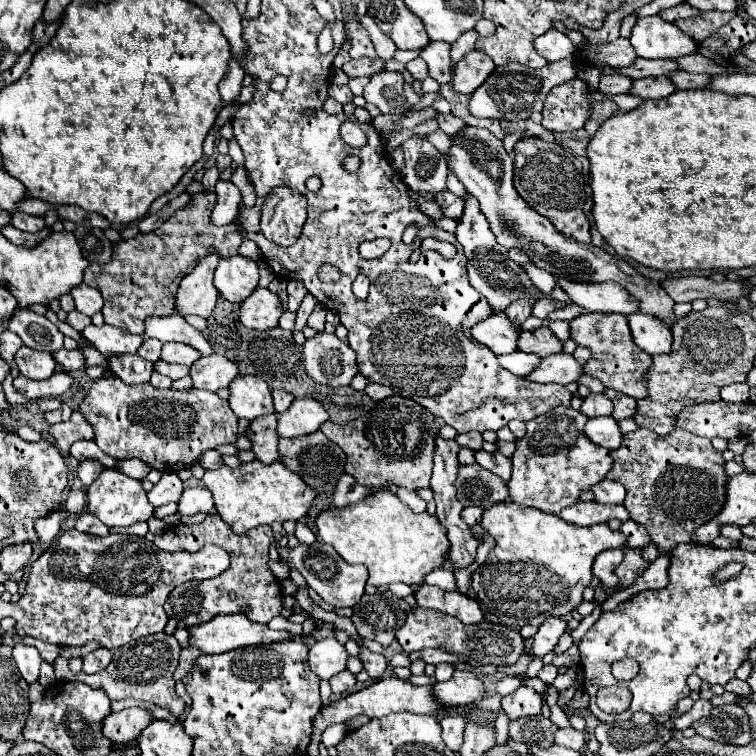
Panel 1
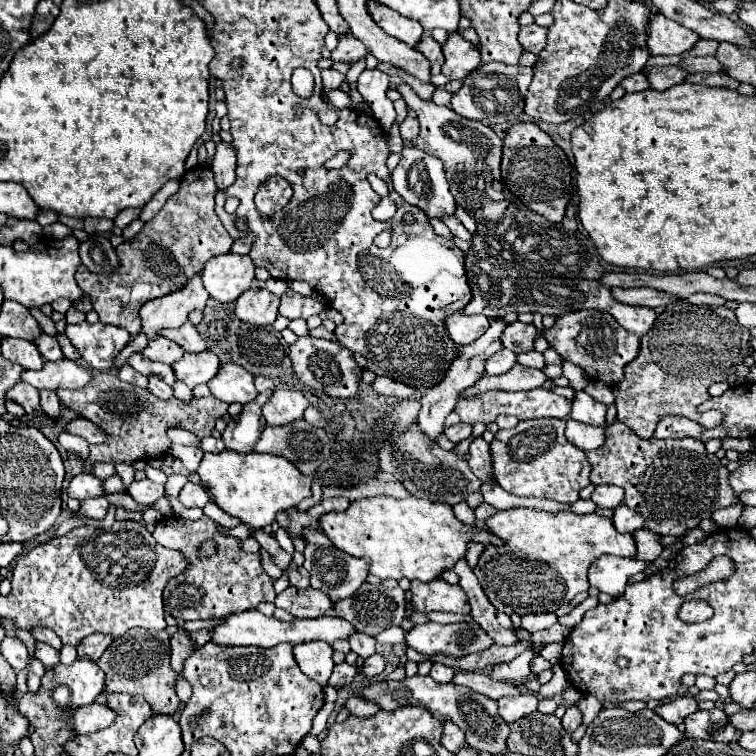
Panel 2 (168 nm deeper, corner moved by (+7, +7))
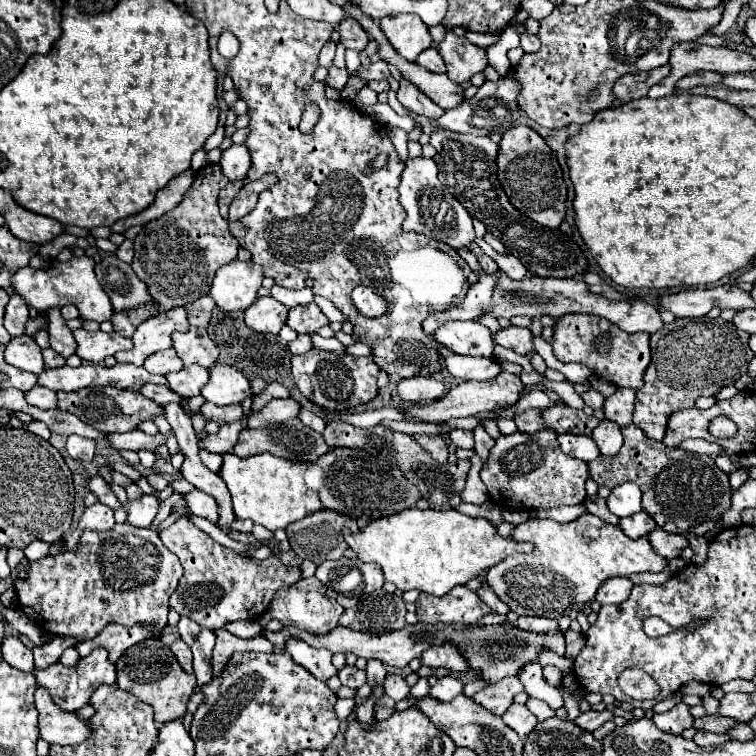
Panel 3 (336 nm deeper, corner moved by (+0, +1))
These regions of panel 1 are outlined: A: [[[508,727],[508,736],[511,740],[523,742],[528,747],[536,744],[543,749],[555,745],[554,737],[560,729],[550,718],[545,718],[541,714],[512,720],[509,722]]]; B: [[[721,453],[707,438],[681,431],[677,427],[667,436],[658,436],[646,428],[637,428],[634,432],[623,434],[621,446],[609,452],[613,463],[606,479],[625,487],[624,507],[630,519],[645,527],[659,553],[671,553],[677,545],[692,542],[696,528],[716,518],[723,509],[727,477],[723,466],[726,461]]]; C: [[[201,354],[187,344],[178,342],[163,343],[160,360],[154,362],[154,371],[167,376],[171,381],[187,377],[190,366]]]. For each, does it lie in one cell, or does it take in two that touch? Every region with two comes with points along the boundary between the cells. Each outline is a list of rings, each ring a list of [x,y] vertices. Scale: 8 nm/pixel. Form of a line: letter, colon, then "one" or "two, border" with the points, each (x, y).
A: one
B: one
C: two, border (160, 359), (169, 363), (184, 364), (189, 367)

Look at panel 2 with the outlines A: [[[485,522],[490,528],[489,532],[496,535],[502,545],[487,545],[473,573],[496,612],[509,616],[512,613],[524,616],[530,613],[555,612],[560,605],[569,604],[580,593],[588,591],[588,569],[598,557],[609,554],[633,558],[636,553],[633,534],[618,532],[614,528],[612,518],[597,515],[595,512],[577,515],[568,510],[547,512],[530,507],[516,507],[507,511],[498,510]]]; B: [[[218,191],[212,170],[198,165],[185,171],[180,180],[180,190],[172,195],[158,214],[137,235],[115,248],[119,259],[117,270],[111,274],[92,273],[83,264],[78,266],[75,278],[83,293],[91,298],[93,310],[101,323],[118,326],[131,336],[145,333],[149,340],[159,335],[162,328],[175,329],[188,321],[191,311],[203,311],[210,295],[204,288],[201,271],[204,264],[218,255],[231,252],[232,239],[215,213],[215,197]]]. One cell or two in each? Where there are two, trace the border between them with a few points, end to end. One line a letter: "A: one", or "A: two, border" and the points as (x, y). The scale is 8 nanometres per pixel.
A: one
B: two, border (200, 273), (195, 273), (179, 288), (162, 296), (149, 299), (138, 311), (141, 331)

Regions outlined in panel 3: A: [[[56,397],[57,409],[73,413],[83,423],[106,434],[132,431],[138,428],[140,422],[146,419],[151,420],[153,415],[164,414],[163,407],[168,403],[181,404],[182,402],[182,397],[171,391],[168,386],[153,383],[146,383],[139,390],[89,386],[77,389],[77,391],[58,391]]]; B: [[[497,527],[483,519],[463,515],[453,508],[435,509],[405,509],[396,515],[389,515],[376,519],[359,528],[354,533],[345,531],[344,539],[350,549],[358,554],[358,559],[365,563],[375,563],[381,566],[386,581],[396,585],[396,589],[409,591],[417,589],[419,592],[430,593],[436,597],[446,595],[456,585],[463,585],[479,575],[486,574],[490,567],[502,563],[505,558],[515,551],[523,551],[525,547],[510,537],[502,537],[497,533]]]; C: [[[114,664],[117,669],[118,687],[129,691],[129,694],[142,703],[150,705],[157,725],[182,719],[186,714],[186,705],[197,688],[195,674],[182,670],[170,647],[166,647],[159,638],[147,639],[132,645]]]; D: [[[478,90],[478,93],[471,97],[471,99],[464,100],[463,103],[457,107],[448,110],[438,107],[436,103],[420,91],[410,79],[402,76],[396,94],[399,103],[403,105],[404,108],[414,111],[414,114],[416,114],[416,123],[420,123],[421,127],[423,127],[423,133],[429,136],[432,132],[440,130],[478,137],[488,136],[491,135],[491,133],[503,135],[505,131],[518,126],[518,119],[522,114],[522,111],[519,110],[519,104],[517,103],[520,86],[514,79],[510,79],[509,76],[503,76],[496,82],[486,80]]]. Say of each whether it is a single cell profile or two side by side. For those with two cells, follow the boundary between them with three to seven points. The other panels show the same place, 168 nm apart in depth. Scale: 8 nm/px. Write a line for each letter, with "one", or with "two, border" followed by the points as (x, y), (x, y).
A: two, border (137, 390), (150, 398), (162, 407)
B: one
C: one
D: two, border (444, 110), (436, 118), (428, 118), (423, 115), (416, 116)

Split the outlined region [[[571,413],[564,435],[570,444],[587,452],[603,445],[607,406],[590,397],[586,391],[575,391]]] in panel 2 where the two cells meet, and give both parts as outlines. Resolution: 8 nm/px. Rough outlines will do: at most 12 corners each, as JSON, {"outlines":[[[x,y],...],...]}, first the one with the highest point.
{"outlines":[[[575,392],[569,418],[605,426],[607,406]],[[571,418],[564,435],[585,452],[606,440],[605,426],[587,425]]]}

